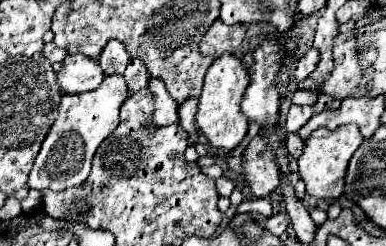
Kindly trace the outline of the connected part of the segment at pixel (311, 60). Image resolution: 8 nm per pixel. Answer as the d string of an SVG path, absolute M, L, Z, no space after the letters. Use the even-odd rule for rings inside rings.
M310 49L310 51L306 51L300 59L298 59L298 63L296 63L296 69L294 69L294 79L296 81L302 81L302 79L306 79L314 69L316 69L316 65L318 65L318 61L320 61L320 51L318 49Z

